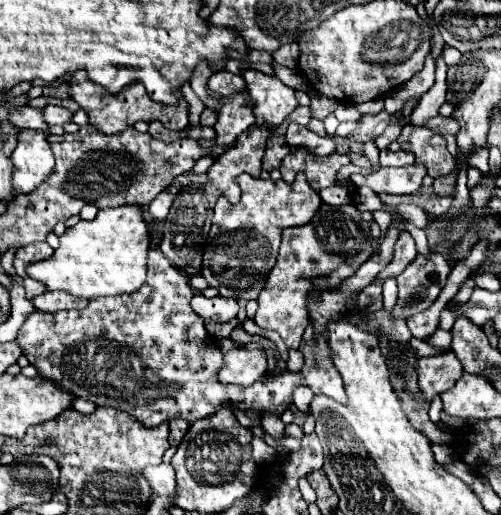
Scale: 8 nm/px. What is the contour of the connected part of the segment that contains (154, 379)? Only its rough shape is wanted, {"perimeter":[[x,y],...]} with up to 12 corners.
{"perimeter":[[160,251],[134,293],[34,311],[16,341],[46,379],[146,427],[220,407],[346,403],[328,331],[246,389],[214,375],[188,275]]}

